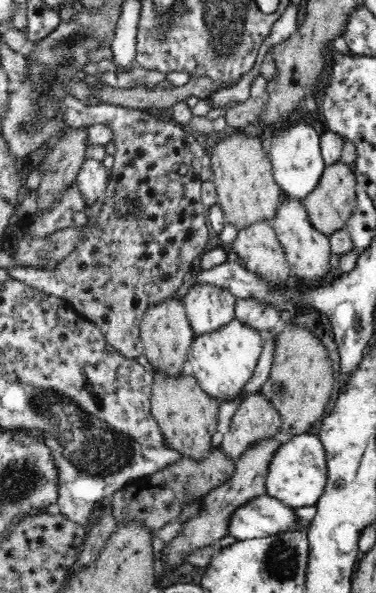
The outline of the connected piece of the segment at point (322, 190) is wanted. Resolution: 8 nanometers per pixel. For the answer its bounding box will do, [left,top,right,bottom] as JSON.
[303,162,357,236]

